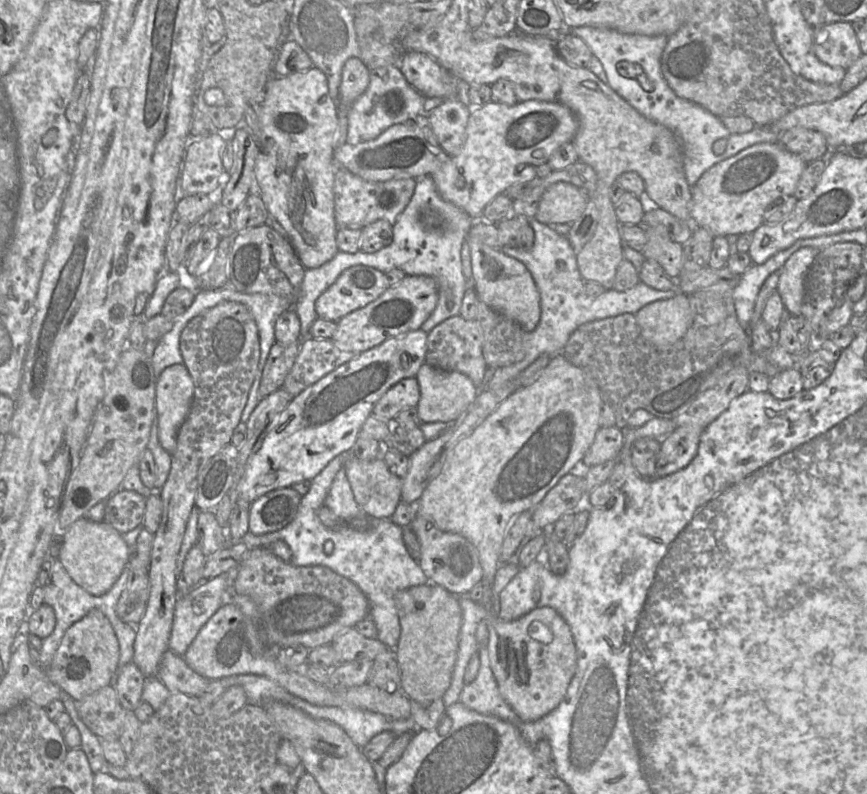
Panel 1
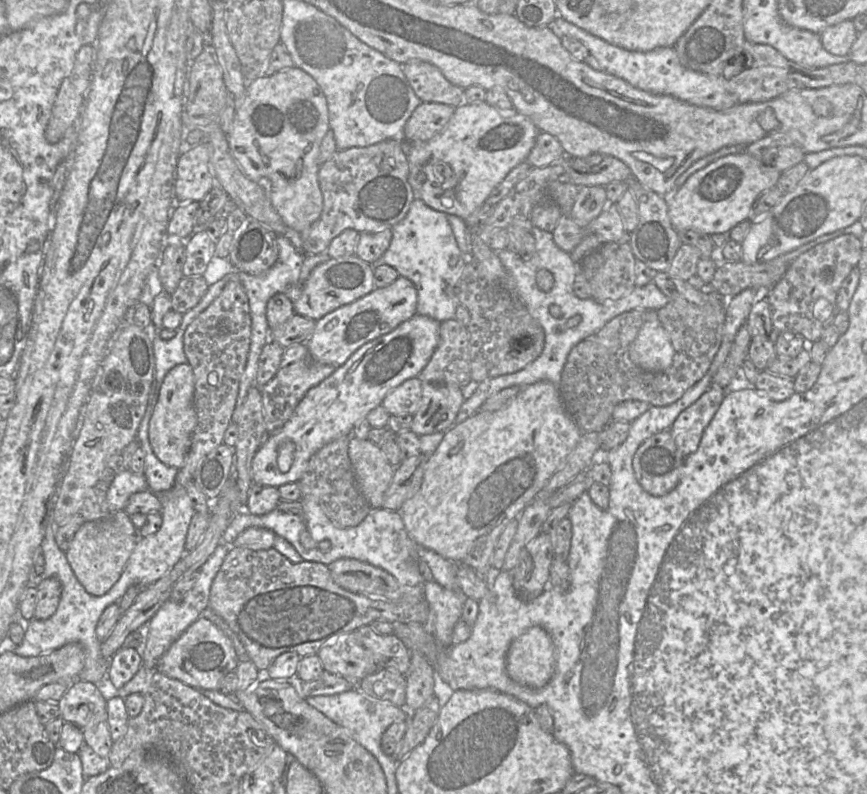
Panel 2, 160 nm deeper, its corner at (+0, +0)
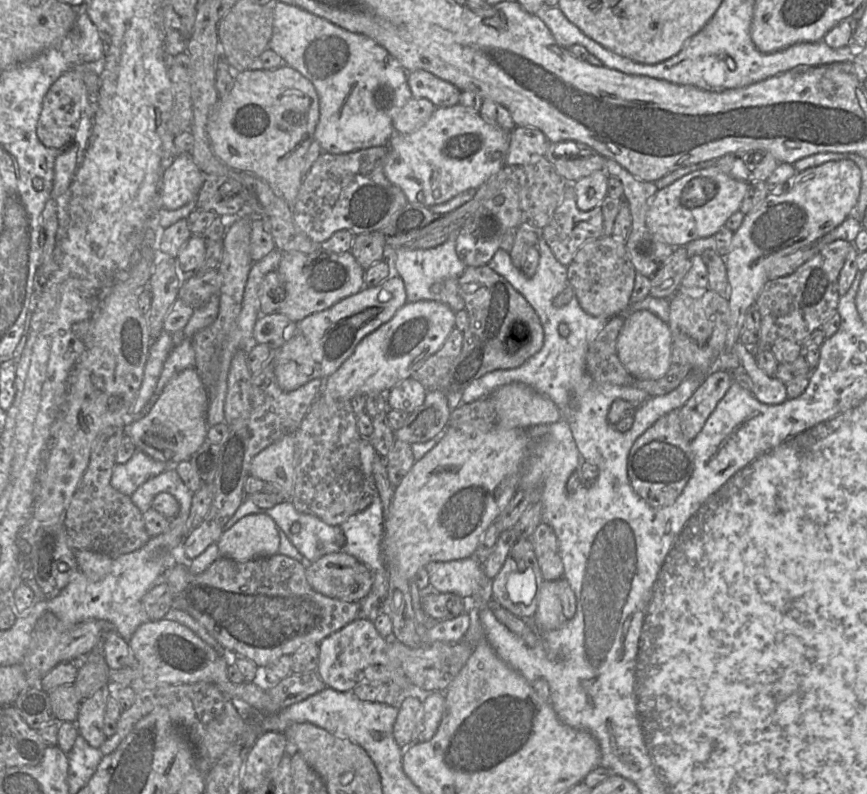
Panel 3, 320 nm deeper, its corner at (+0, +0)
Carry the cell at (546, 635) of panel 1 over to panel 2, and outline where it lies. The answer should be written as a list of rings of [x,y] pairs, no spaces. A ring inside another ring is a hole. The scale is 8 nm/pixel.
[[[533,626],[517,637],[506,655],[510,678],[532,689],[542,688],[551,680],[555,665],[553,641],[541,626]]]

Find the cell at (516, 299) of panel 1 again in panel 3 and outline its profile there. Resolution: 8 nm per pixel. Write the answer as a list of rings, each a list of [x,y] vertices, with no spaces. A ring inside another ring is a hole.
[[[460,103],[452,107],[437,107],[430,119],[418,130],[411,134],[395,132],[392,135],[387,144],[384,174],[403,191],[409,203],[422,204],[425,207],[443,204],[468,189],[477,189],[506,165],[509,134],[510,132],[486,123],[479,112]]]

